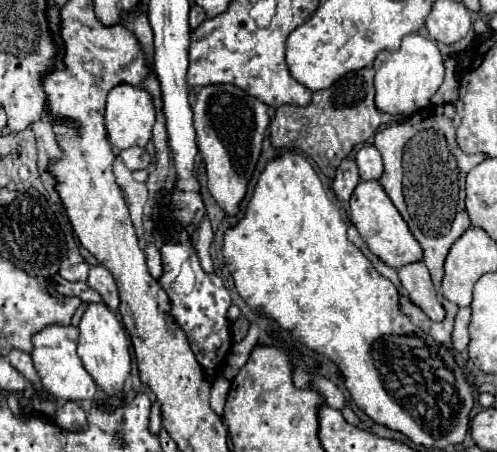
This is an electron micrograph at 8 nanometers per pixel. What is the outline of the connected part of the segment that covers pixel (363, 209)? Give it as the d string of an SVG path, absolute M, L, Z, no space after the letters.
M361 180L357 184L349 200L349 216L353 226L359 230L361 238L371 248L371 252L391 268L401 268L403 264L423 260L423 250L419 248L419 242L411 236L407 222L401 218L401 214L397 212L397 208L393 206L387 192L377 180Z

